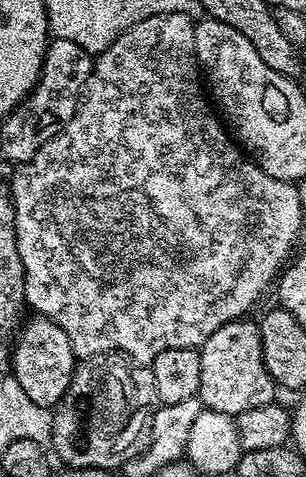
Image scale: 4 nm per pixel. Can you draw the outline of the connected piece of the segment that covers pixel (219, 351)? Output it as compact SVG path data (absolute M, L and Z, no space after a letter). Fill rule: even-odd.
M242 318L219 326L219 330L207 338L199 351L201 361L197 396L208 411L235 418L243 414L243 410L274 403L275 385L263 362L261 329L254 321L252 324L249 318Z

